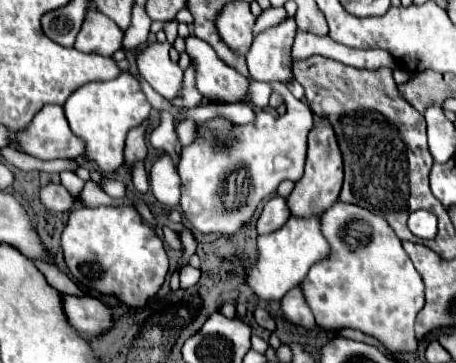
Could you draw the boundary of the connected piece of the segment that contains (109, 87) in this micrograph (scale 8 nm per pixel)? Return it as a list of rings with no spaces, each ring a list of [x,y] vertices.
[[[122,73],[114,81],[86,83],[76,89],[66,99],[64,113],[70,129],[86,141],[86,159],[96,161],[102,171],[114,171],[124,163],[124,141],[128,131],[148,119],[150,103],[140,83],[130,73]]]

